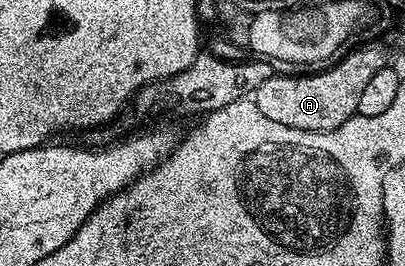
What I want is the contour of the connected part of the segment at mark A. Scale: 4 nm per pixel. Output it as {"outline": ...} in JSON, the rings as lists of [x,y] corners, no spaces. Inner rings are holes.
{"outline":[[[360,46],[350,49],[340,60],[317,73],[278,73],[271,76],[253,91],[251,101],[263,116],[267,116],[267,120],[287,124],[287,128],[337,131],[357,113],[363,87],[375,77],[375,72],[387,65],[387,58],[379,47]]]}

